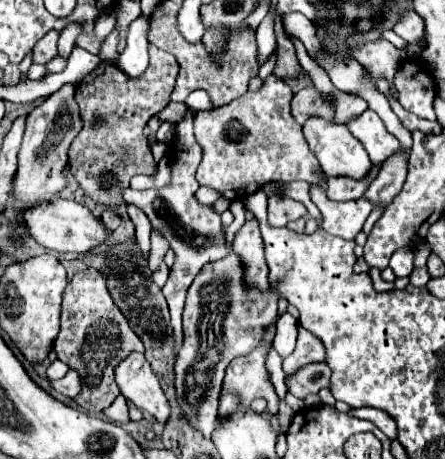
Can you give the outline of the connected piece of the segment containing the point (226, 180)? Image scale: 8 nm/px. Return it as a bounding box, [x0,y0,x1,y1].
[195,75,321,201]

